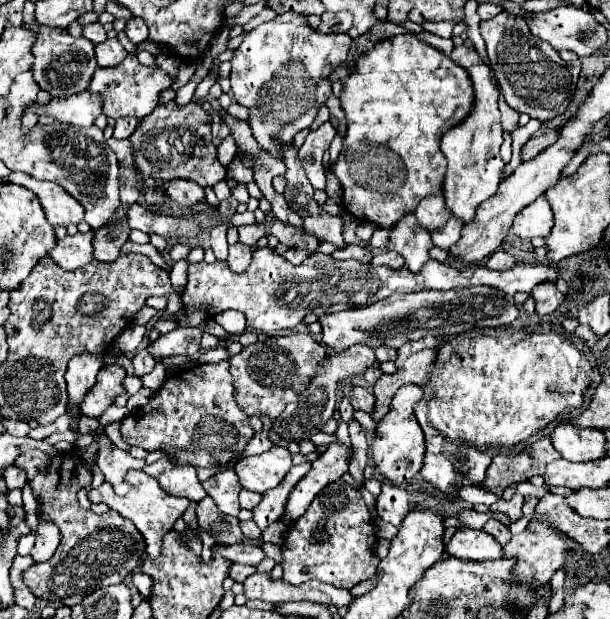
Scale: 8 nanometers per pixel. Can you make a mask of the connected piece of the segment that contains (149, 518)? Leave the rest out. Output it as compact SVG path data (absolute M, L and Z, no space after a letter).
M129 472L129 482L133 482L133 490L127 496L117 496L113 492L113 486L109 486L109 482L103 482L99 488L89 492L89 500L91 502L105 502L111 510L119 512L121 516L129 518L137 530L141 530L141 534L145 536L147 542L147 554L151 556L151 560L157 560L161 556L161 546L163 546L163 536L167 532L173 530L177 518L183 516L183 512L189 508L191 500L187 498L173 498L169 494L165 494L159 486L159 482L155 482L149 474L145 472Z

